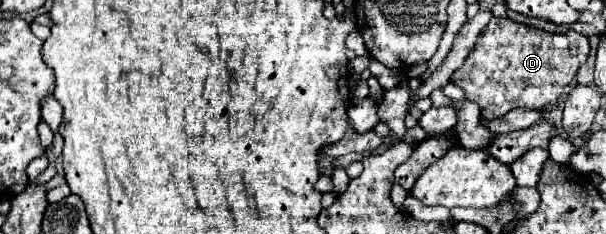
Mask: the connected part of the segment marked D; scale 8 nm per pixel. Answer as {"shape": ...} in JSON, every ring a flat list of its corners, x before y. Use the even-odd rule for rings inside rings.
{"shape":[[508,16,492,18,476,40,472,54,452,74,450,82,460,86,488,120,500,118,512,108,546,110,564,96,566,86,570,86,578,68,586,62,588,52,588,38,576,30,554,34,514,22]]}

